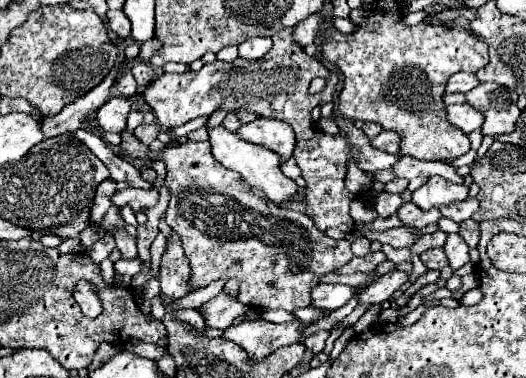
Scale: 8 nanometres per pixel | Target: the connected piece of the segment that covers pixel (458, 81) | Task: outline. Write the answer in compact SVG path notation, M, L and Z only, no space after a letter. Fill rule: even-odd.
M459 72L459 74L453 74L447 82L447 92L469 92L471 88L479 86L481 82L477 80L475 74L467 74L467 72Z

